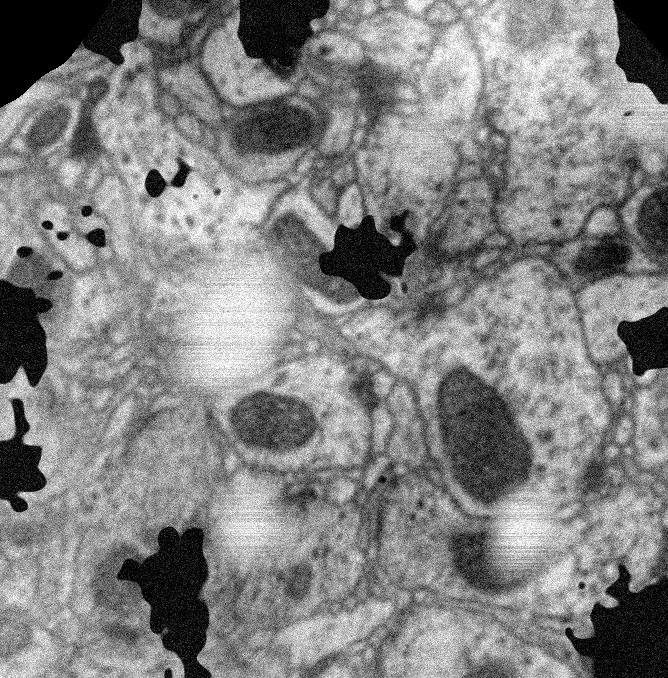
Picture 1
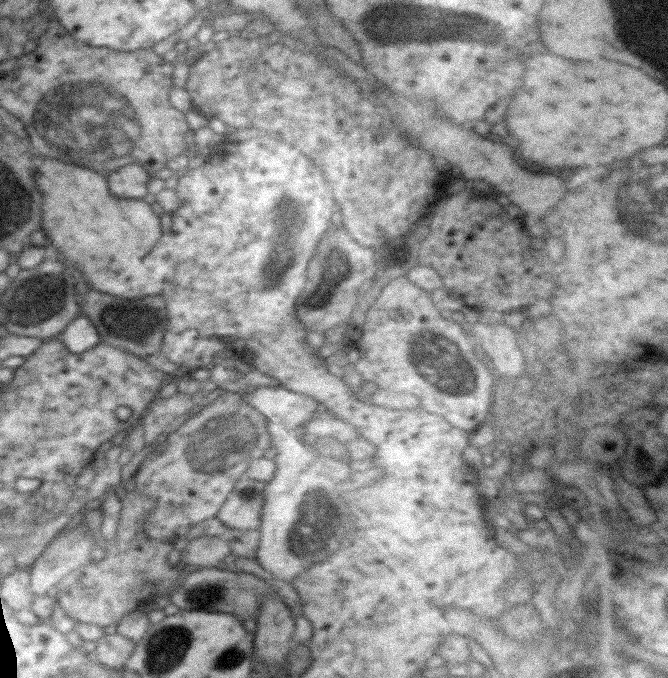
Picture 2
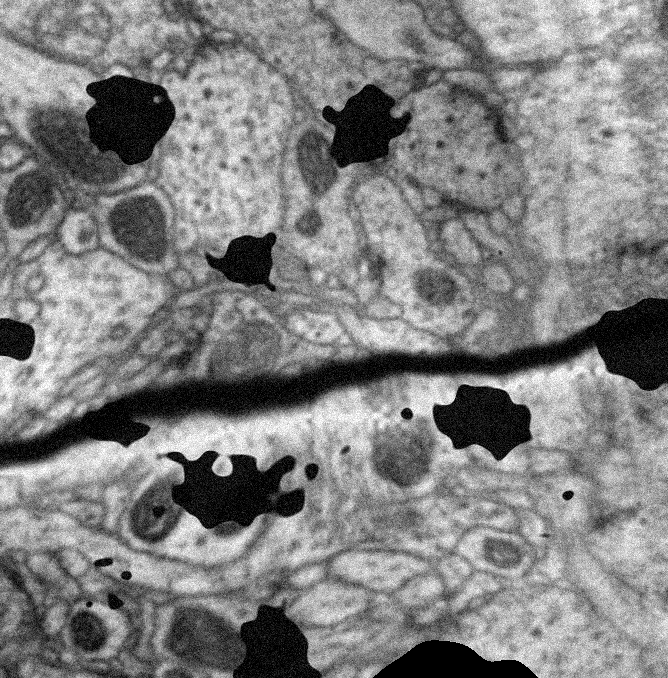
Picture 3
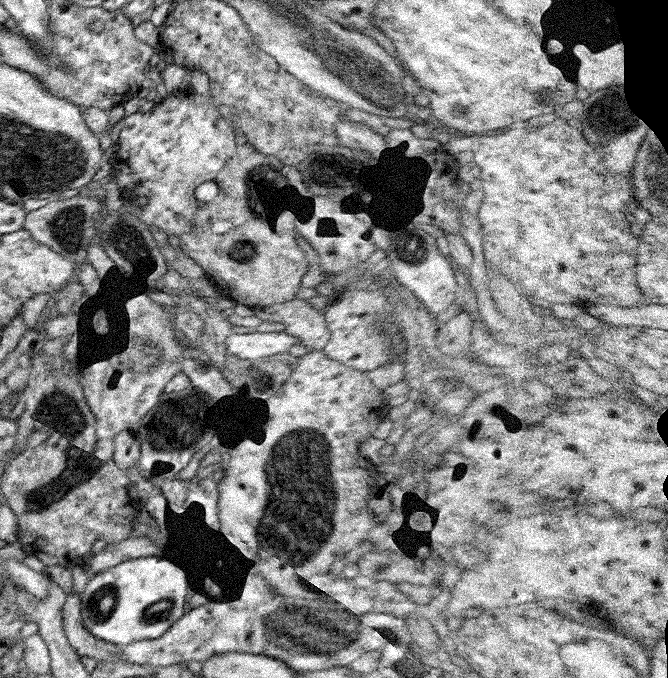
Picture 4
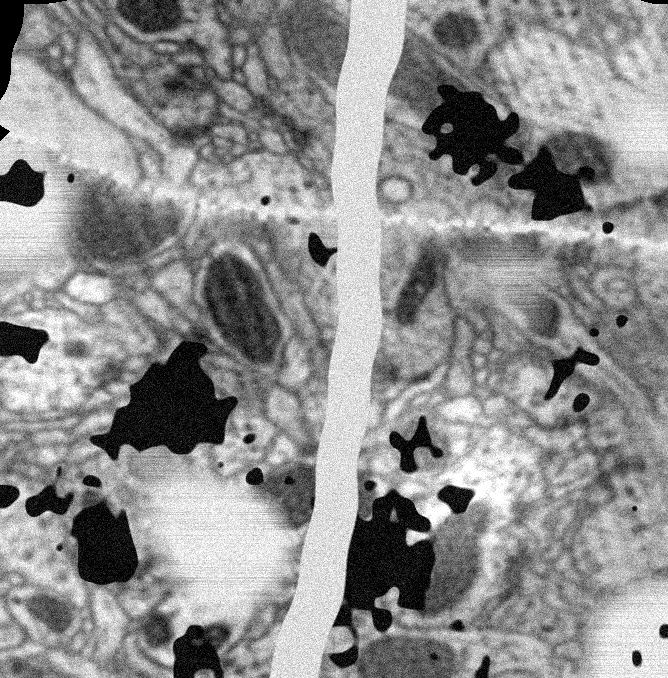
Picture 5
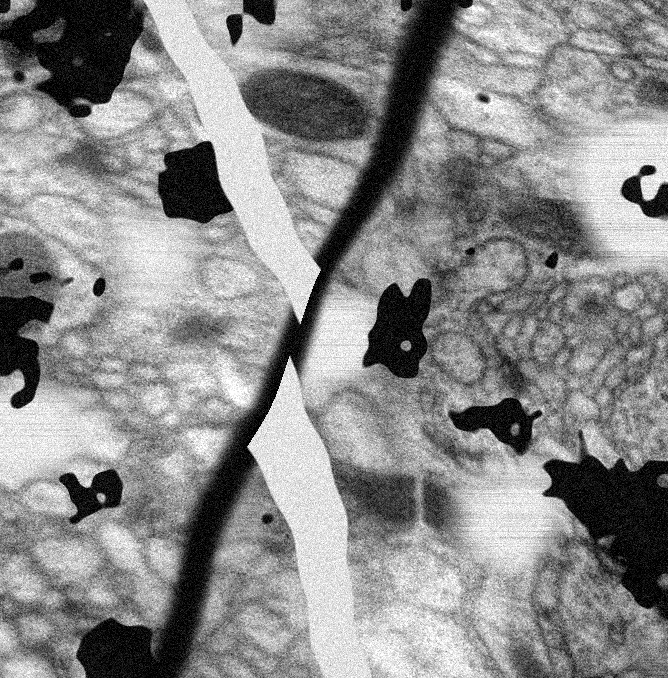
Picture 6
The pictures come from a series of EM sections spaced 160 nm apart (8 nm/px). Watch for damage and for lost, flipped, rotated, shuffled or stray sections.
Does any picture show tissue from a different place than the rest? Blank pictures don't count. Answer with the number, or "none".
6

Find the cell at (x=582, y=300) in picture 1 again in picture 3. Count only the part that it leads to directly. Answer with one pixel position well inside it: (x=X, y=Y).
(x=68, y=116)

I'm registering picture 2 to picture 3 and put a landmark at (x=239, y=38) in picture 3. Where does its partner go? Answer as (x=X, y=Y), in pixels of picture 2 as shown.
(x=266, y=141)

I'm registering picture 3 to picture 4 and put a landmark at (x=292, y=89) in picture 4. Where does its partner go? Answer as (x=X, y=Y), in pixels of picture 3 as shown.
(x=338, y=49)

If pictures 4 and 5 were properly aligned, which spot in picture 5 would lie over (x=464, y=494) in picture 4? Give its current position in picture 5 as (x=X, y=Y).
(x=609, y=548)

